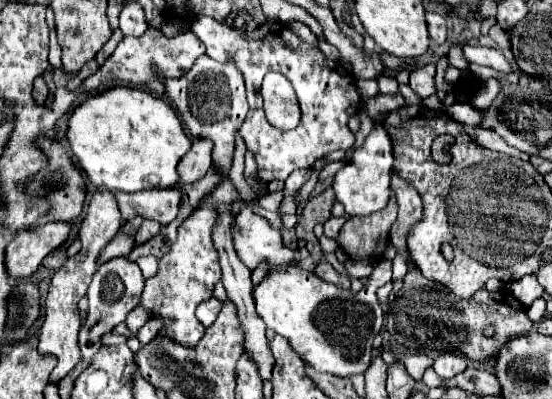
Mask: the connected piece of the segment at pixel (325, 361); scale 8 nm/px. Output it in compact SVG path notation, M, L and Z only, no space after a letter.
M385 258L377 264L359 294L325 282L317 274L301 270L299 266L289 266L289 270L277 270L265 276L263 282L255 286L253 296L257 314L267 328L281 334L303 362L317 372L349 378L363 374L371 364L373 338L383 324L383 310L375 292L387 282L391 282L391 260Z

